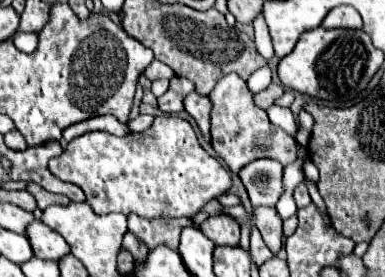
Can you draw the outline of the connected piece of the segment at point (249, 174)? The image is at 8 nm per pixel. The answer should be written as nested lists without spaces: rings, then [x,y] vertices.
[[[257,159],[245,165],[245,169],[241,169],[239,177],[247,187],[253,207],[259,205],[275,207],[275,201],[283,193],[281,175],[283,175],[283,167],[279,161],[273,159]]]

